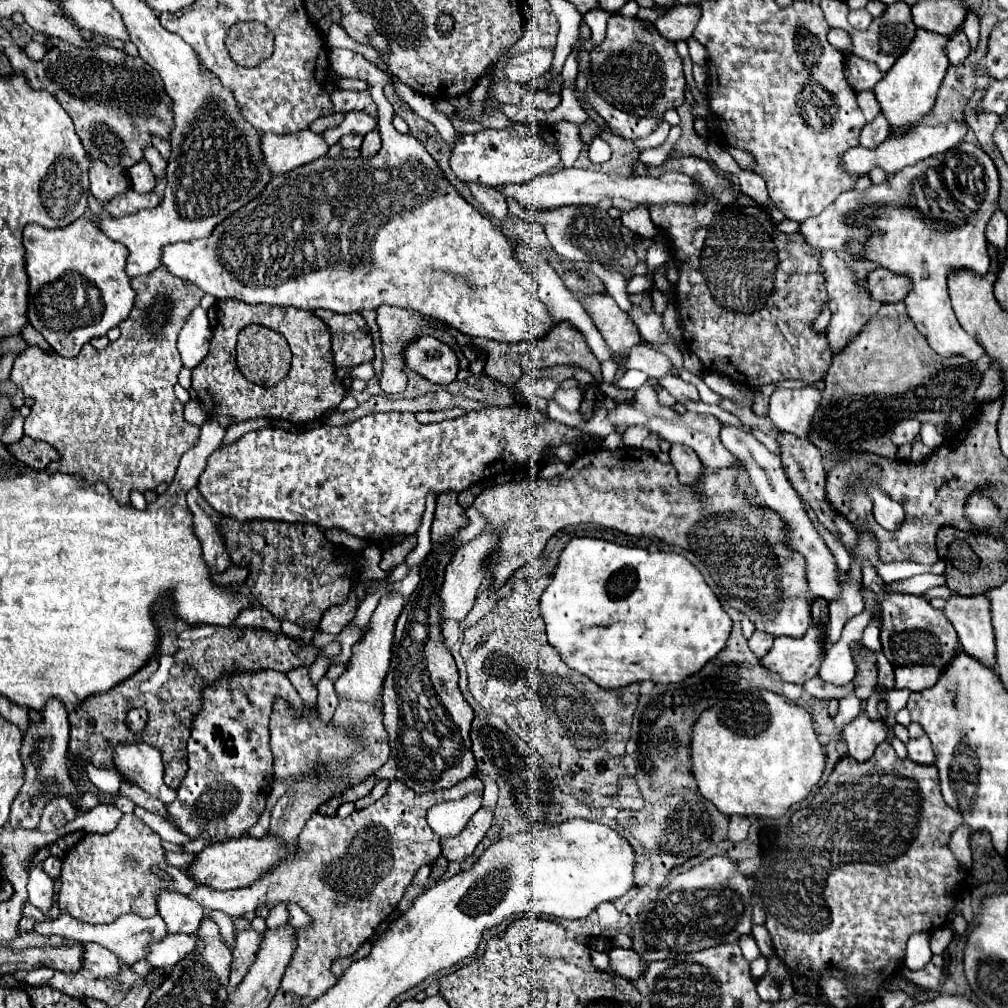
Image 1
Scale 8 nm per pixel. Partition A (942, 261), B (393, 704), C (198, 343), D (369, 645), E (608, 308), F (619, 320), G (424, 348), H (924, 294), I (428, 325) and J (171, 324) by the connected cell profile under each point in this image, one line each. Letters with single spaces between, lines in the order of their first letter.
A H
B
C
D
E F
G
I
J

